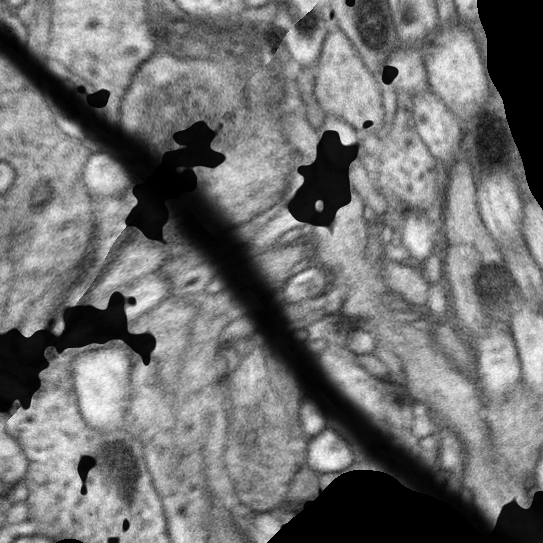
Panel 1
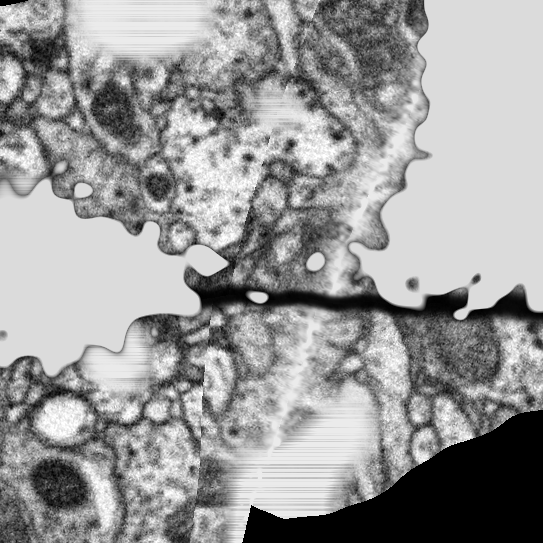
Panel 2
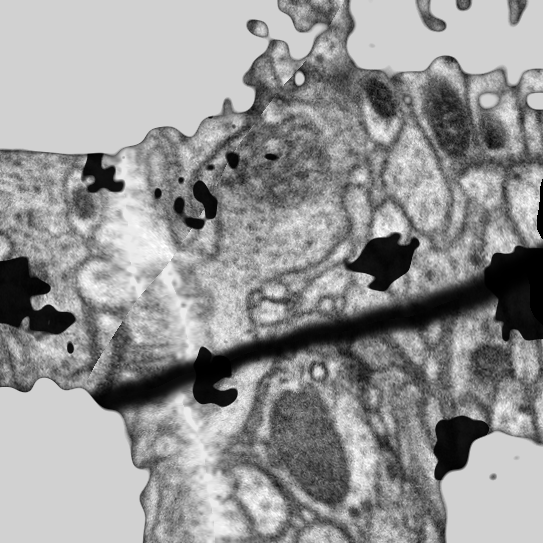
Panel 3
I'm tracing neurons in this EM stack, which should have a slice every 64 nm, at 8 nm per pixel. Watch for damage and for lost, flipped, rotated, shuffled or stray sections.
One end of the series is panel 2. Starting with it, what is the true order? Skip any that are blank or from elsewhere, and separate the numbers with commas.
2, 1, 3

